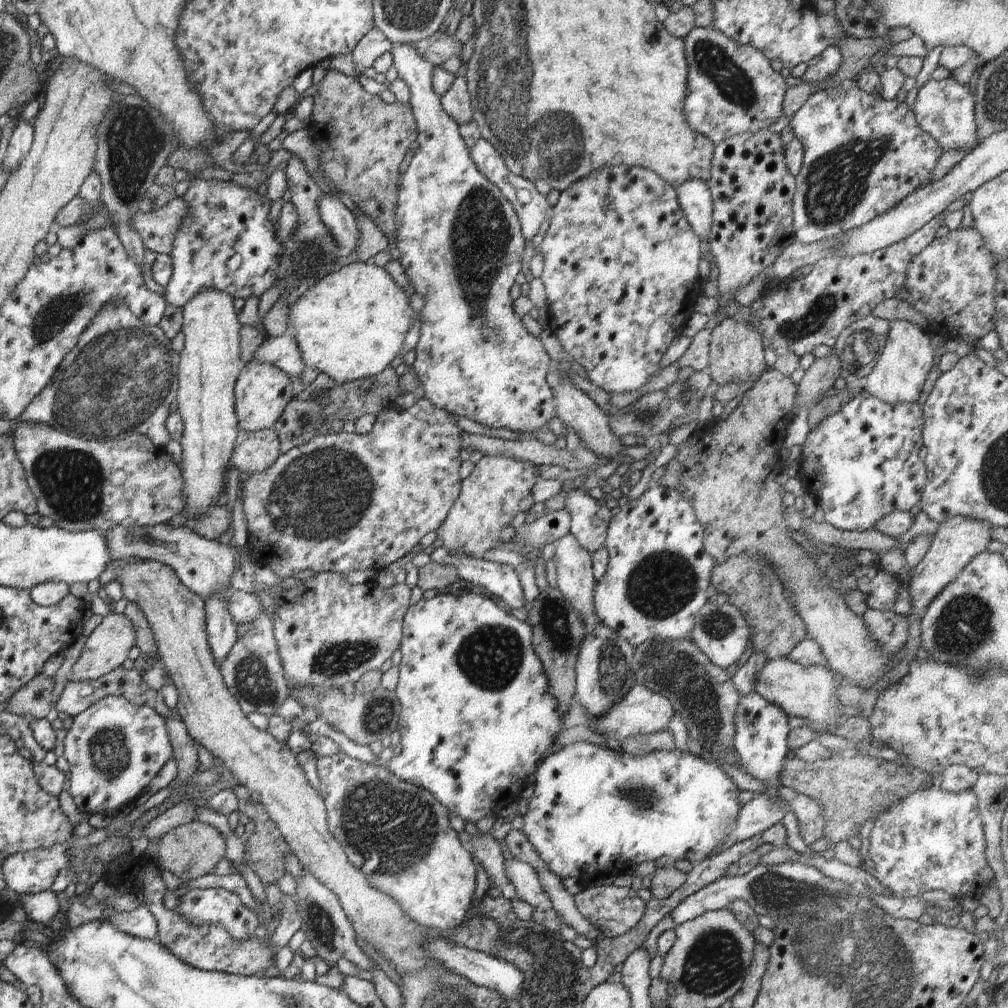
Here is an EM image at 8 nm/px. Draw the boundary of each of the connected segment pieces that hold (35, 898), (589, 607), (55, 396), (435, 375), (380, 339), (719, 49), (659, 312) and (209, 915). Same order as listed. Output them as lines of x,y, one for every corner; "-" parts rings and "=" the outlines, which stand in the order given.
52,889
39,893
19,893
18,898
24,914
33,924
47,923
58,914
59,903
=
568,531
562,535
556,542
553,542
555,548
553,558
555,560
555,571
557,580
557,589
564,595
564,598
581,614
582,622
586,628
592,628
600,623
593,609
593,596
595,591
596,579
593,575
591,554
580,546
576,537
=
112,299
91,318
76,346
61,360
47,386
20,413
19,420
44,423
58,432
88,440
138,433
164,447
171,440
165,422
170,403
177,397
179,360
180,355
158,325
145,325
120,299
=
402,43
399,45
394,45
393,49
391,50
392,56
393,56
393,66
396,68
398,77
402,78
404,82
408,85
408,88
410,89
411,92
411,107
412,107
412,112
414,115
414,118
416,119
417,122
417,129
418,129
418,136
417,140
414,146
414,151
415,154
412,158
412,161
410,162
410,165
408,166
408,169
404,174
402,175
402,184
400,184
399,188
399,193
397,194
397,205
396,205
396,212
395,212
395,229
396,229
396,236
394,238
395,243
396,243
396,248
398,249
398,256
399,260
398,262
402,265
402,268
404,269
404,272
407,274
407,277
410,278
410,284
413,286
413,289
415,290
416,293
420,294
422,298
424,298
424,306
421,309
421,313
417,314
420,317
420,338
419,341
415,347
416,351
416,359
412,365
412,370
415,371
415,375
418,377
418,380
421,382
422,388
425,390
425,397
434,405
437,406
439,409
445,410
446,412
449,412
451,415
458,415
458,416
465,416
466,418
470,418
470,420
474,420
476,422
481,423
484,426
488,426
492,429
494,428
507,428
508,430
513,430
516,432
520,433
526,433
534,435
535,433
540,430
543,426
549,426
548,422
556,417
556,405
555,405
555,396
553,395
553,390
548,386
548,383
546,382
546,373
549,371
549,364
551,363
551,359
548,356
548,353
546,353
546,349
544,349
544,345
542,345
542,341
540,341
539,338
534,337
528,331
526,330
526,327
522,324
521,318
518,317
516,313
512,310
512,303
513,300
510,297
510,288
512,288
512,285
515,283
515,278
518,276
518,272
520,272
522,263
522,253
524,252
524,248
526,248
526,240
524,238
524,235
522,234
521,231
521,226
520,226
520,221
518,218
518,215
516,214
516,211
514,210
514,207
504,198
504,195
502,192
500,192
500,189
495,185
492,184
479,170
478,167
475,165
475,162
472,160
472,157
470,156
469,153
469,148
464,144
464,141
462,140
462,137
460,136
459,133
459,124
450,118
446,112
444,112
444,109
442,108
441,105
441,98
434,92
433,86
432,86
432,75
433,75
433,68
434,64
429,63
427,60
424,60
422,56
420,56
419,52
416,52
416,49
410,44
407,45
406,43
=
358,261
343,266
340,270
324,275
307,291
300,292
289,303
287,325
294,330
292,337
301,352
305,366
328,374
335,383
367,379
384,372
394,358
399,357
404,338
416,313
410,307
406,293
394,279
376,265
=
696,26
685,36
684,44
688,74
683,115
694,132
708,137
717,145
729,136
768,130
770,124
784,115
782,103
787,91
785,78
772,69
763,52
752,45
741,45
730,40
718,29
=
625,164
613,167
603,166
589,172
584,178
573,182
559,196
556,205
547,213
549,228
544,234
540,250
544,256
541,280
545,286
546,306
549,314
549,329
556,334
564,350
582,365
591,383
600,386
607,393
634,392
658,374
658,363
676,336
682,335
687,322
694,314
696,299
702,294
702,278
698,274
698,264
702,256
700,237
694,232
680,208
675,188
660,178
655,172
642,167
=
225,888
211,889
191,889
187,894
179,898
177,913
186,917
189,923
210,924
220,923
236,940
242,940
251,937
256,927
261,924
261,918
258,918
253,912
250,912
236,894
231,893

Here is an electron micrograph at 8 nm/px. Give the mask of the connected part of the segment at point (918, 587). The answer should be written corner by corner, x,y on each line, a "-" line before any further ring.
958,515
948,517
948,520
939,524
924,558
912,569
909,577
909,593
911,603
915,608
909,622
922,616
932,599
960,574
964,566
978,553
984,552
988,548
992,529
993,526
988,521

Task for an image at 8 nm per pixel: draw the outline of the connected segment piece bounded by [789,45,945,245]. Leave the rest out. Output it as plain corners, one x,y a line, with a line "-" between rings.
834,45
829,46
824,52
821,52
818,56
812,57
812,60
807,62
806,72
800,77
800,80
806,82
806,84
816,85
816,91
808,97
808,100
805,100
805,103
790,117
789,120
789,125
794,130
794,138
798,139
803,144
804,149
803,163
801,164
800,172
795,176
796,190
792,201
792,230
794,238
805,245
821,241
822,239
834,238
844,231
849,231
865,225
869,220
875,219
878,215
884,214
884,212
890,210
893,206
896,206
903,198
912,194
916,189
930,184
933,180
933,171
935,170
938,159
945,151
934,138
927,132
924,132
924,129
920,128
920,125
916,122
915,114
905,102
899,103
896,98
886,100
878,95
866,93
858,87
857,79
842,79
836,84
820,89
822,88
822,82
826,82
835,76
842,61
843,54
841,53
841,50

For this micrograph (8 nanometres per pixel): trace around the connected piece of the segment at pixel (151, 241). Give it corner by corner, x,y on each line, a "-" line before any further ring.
176,197
152,212
134,213
132,224
147,249
169,255
172,241
186,215
187,203
182,197

